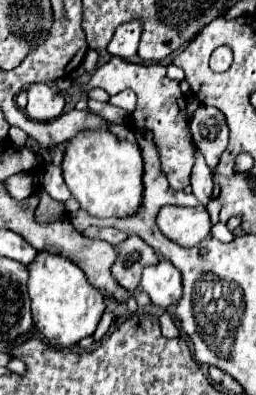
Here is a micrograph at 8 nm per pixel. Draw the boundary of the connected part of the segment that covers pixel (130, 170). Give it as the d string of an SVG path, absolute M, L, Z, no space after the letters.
M88 129L74 135L72 141L64 147L62 157L62 175L80 201L82 209L94 217L126 217L138 211L142 201L142 173L144 163L136 143L118 139L108 129Z

